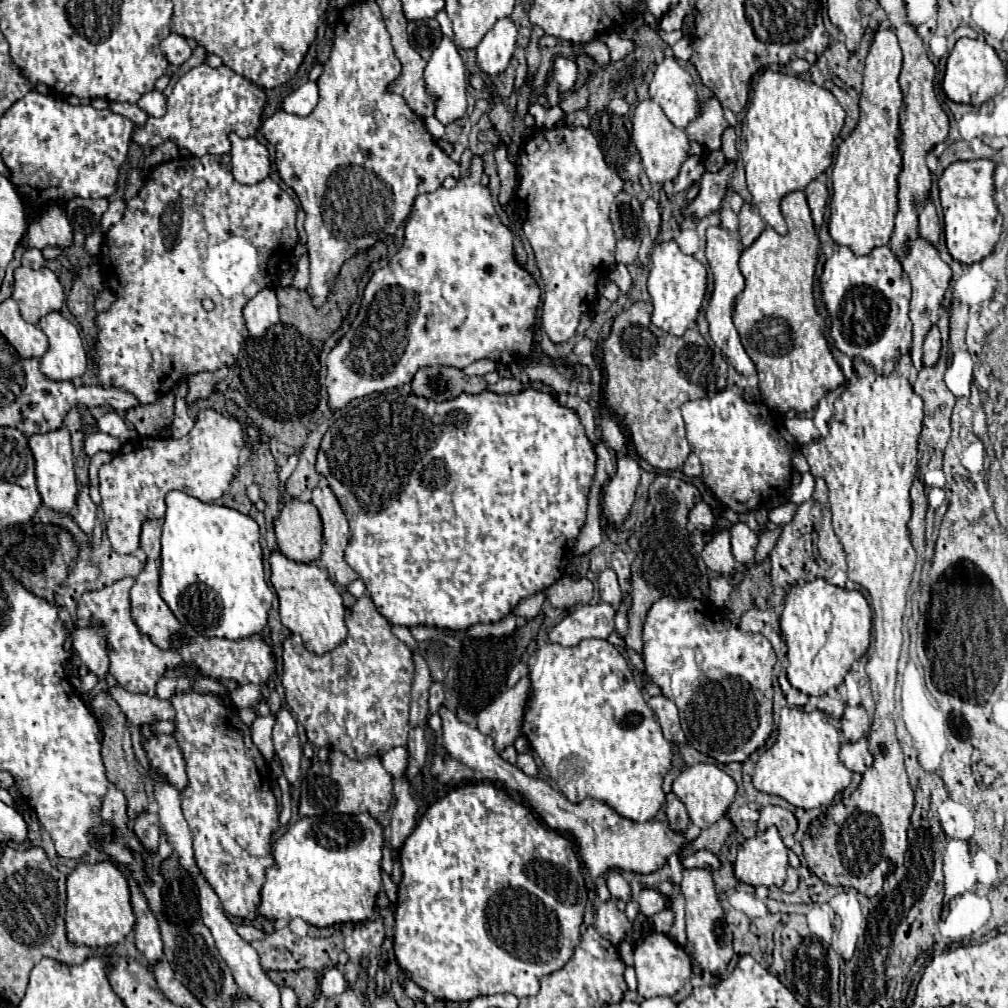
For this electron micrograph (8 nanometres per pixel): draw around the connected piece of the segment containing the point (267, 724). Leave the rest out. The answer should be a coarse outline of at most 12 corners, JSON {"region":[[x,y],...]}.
{"region":[[273,714],[257,716],[251,724],[253,744],[265,760],[275,756]]}

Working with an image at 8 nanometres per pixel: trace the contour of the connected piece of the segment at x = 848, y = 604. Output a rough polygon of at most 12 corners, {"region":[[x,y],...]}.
{"region":[[823,578],[791,586],[787,678],[837,688],[867,652],[871,608]]}

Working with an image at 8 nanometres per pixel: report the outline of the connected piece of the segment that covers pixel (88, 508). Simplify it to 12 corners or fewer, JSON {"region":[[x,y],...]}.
{"region":[[79,486],[75,520],[91,534],[97,506],[89,498],[89,486]]}

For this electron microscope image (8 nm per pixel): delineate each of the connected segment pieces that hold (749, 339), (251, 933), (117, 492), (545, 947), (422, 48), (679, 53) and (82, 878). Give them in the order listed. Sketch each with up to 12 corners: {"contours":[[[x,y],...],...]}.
{"contours":[[[801,190],[741,252],[733,322],[775,412],[843,372],[815,310],[819,240]],[[237,926],[245,942],[253,942],[255,938],[263,938],[263,932],[255,926]],[[217,410],[179,438],[135,438],[99,468],[115,552],[165,494],[229,492],[245,428]],[[491,782],[401,848],[395,958],[439,1000],[539,992],[575,842]],[[435,18],[409,22],[411,48],[423,60],[439,44],[443,32]],[[683,36],[673,44],[677,60],[687,62],[691,58],[691,40]],[[111,860],[67,876],[67,938],[123,942],[131,890]]]}

